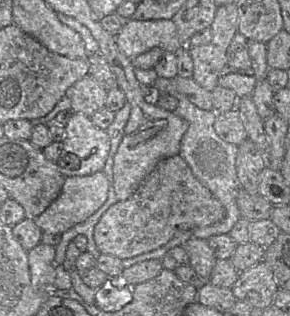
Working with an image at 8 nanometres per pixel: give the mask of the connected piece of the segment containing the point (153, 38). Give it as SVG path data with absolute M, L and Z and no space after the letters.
M128 20L115 38L121 52L130 59L153 48L177 53L185 47L179 39L176 25L171 20Z

